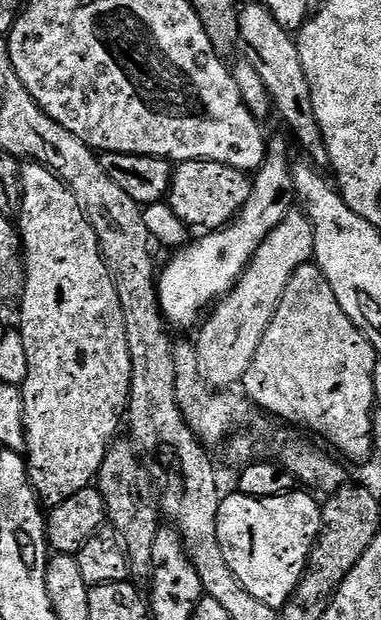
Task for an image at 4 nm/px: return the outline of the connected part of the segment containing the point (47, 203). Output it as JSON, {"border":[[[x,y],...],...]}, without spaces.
{"border":[[[28,161],[21,164],[20,167],[20,186],[22,187],[22,199],[20,200],[20,211],[18,214],[18,228],[20,231],[20,239],[22,242],[22,264],[24,266],[24,291],[18,298],[18,304],[20,304],[20,326],[18,326],[18,332],[22,343],[26,347],[26,363],[28,364],[28,370],[26,371],[26,379],[22,386],[22,392],[24,395],[24,426],[26,427],[26,443],[28,448],[26,450],[26,456],[28,459],[28,474],[32,480],[32,486],[36,488],[36,493],[40,496],[41,502],[45,506],[51,507],[62,503],[66,499],[70,499],[70,495],[75,495],[77,491],[89,488],[95,482],[96,476],[100,473],[102,467],[102,459],[106,459],[108,454],[108,448],[113,445],[117,440],[116,432],[122,429],[122,418],[125,416],[128,408],[128,396],[130,395],[130,347],[126,343],[126,323],[122,319],[122,307],[118,303],[118,291],[114,287],[112,282],[112,276],[108,272],[106,263],[104,262],[104,256],[100,250],[100,244],[98,243],[98,235],[94,235],[94,227],[90,227],[90,223],[86,219],[86,215],[82,211],[82,207],[78,203],[78,199],[74,199],[74,195],[66,187],[66,183],[62,183],[62,179],[58,179],[56,173],[51,171],[45,165],[39,165],[37,161]]]}

